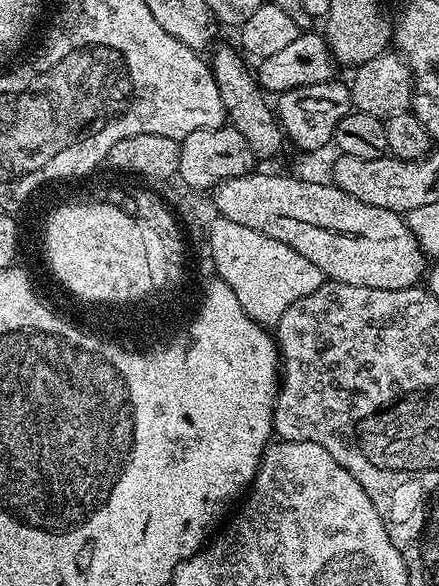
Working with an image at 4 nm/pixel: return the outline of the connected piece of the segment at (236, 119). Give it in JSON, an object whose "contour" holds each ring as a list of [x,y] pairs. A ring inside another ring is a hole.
{"contour":[[[218,45],[210,57],[210,70],[215,76],[216,87],[219,88],[219,96],[223,102],[228,123],[236,128],[236,131],[247,140],[254,159],[273,158],[281,150],[281,145],[286,145],[286,138],[281,132],[280,125],[276,120],[274,109],[269,106],[264,91],[255,81],[251,70],[245,66],[244,57],[234,47]]]}

